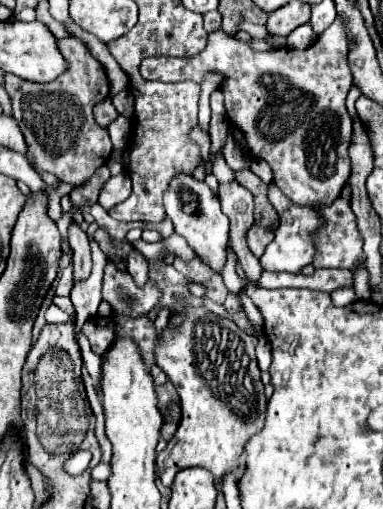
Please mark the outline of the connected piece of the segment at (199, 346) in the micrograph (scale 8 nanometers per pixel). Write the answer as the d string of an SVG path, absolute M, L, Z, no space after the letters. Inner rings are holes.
M204 308L188 310L186 314L176 314L170 318L166 332L156 344L156 364L166 372L170 382L176 386L182 408L182 420L174 438L156 458L162 484L170 488L174 476L180 470L192 466L206 468L208 472L214 474L214 482L220 484L226 474L238 470L244 444L264 428L266 420L268 398L264 394L264 384L260 380L260 368L254 356L252 336L244 334L230 318L218 318Z

